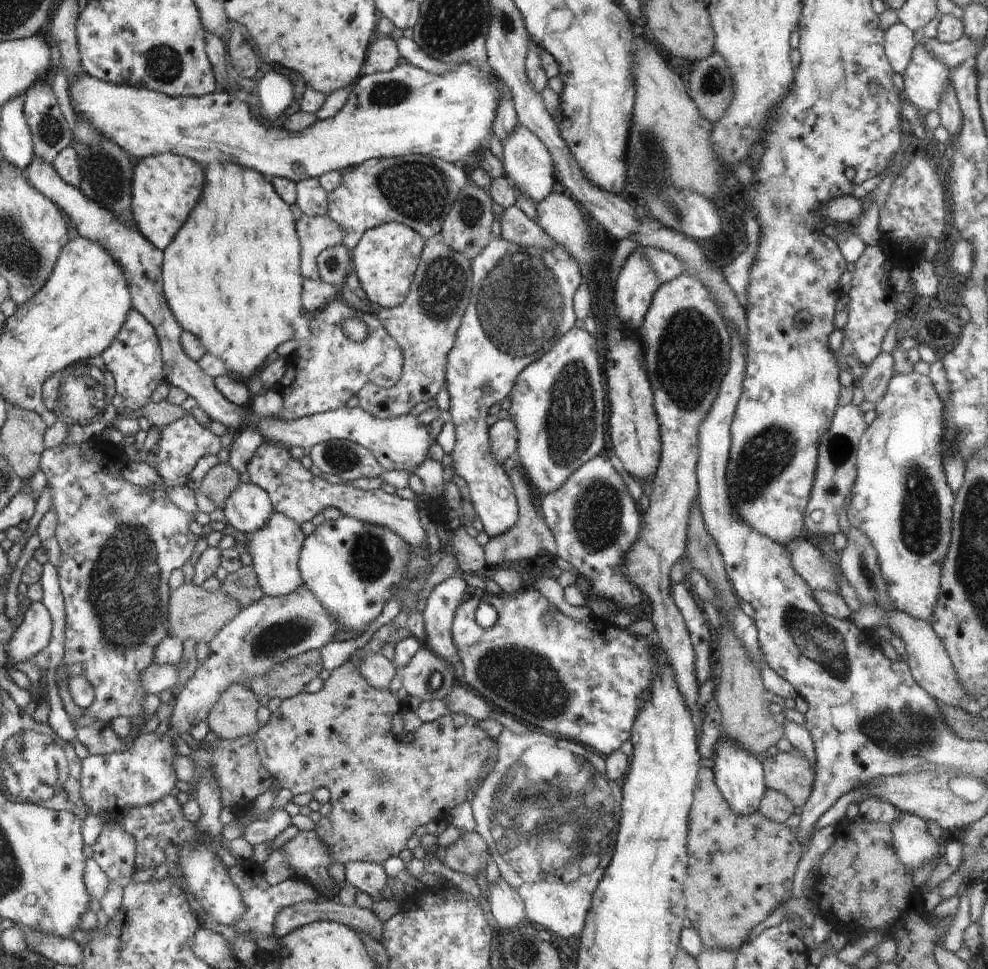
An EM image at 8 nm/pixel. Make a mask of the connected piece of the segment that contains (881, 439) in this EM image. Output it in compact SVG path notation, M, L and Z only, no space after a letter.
M910 372L896 374L886 393L876 403L876 419L862 434L857 449L857 476L851 489L848 521L860 528L878 552L880 572L894 609L910 618L930 624L940 594L940 576L950 546L955 494L948 488L943 470L940 444L944 439L943 404L928 376Z

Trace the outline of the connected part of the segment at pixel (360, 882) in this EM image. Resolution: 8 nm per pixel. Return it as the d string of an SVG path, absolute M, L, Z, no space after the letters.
M350 862L346 866L346 881L353 885L361 893L370 897L374 904L374 910L378 910L375 905L382 902L384 886L387 885L388 876L384 873L384 868L380 864L370 862Z

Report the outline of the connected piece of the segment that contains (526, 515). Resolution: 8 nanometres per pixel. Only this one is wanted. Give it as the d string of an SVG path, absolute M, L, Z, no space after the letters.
M518 464L507 473L512 482L512 488L518 506L518 519L513 528L500 536L492 536L488 544L484 546L485 560L489 568L496 566L513 564L521 566L529 563L534 557L541 554L548 554L553 557L556 553L556 544L552 532L546 526L544 518L538 508L538 503L532 497L533 489L530 487L528 476L521 470Z

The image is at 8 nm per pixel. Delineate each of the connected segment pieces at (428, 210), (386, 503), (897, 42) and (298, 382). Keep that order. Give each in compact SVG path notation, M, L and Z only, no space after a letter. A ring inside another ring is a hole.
M432 156L366 160L341 172L340 186L327 196L327 216L344 230L342 245L349 251L356 248L364 232L390 222L405 225L426 240L441 233L444 220L466 182L463 165Z
M270 440L260 444L254 458L248 464L247 471L250 483L262 488L268 494L274 511L284 514L288 520L294 520L298 526L312 521L314 516L321 514L324 508L333 506L350 518L398 532L398 536L402 536L408 544L416 546L416 548L429 548L430 543L431 547L436 548L436 534L414 501L387 494L382 488L365 492L353 487L350 483L347 485L329 484L313 476L300 461L292 460L288 449L280 444L274 444Z
M900 22L885 31L884 52L894 73L903 74L908 68L912 50L917 43L913 31Z
M341 297L332 299L332 302L328 306L324 306L324 308L320 308L320 311L316 310L315 312L307 313L307 315L308 326L306 326L306 330L300 332L300 334L306 334L306 336L298 336L294 332L293 340L298 342L298 347L285 358L287 363L286 374L278 382L276 388L276 392L280 394L284 401L284 406L273 418L278 418L278 420L297 420L298 418L315 416L322 412L334 411L344 408L350 398L358 394L360 388L364 384L368 384L368 382L383 388L392 387L400 380L404 365L404 350L400 347L396 338L392 338L388 334L386 328L382 326L376 316L350 308ZM348 318L358 318L358 320L362 320L368 326L368 336L366 336L364 342L352 342L352 340L348 340L344 336L342 324Z

